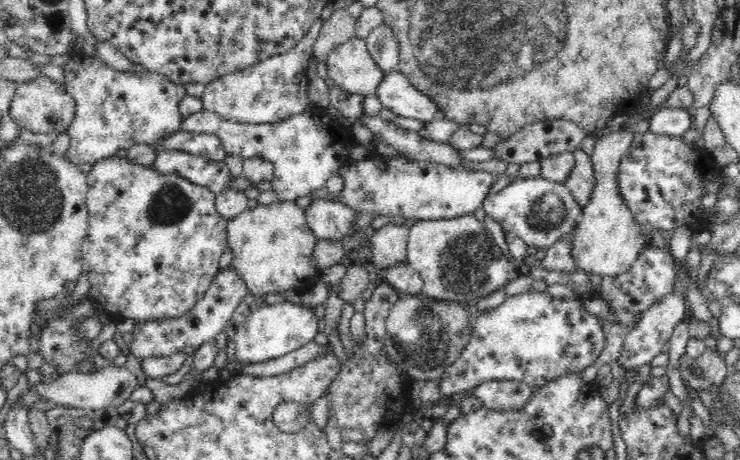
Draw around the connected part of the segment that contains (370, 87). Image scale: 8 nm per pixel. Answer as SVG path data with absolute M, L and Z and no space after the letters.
M352 38L335 46L323 58L328 78L352 94L375 94L385 73L372 60L363 39Z

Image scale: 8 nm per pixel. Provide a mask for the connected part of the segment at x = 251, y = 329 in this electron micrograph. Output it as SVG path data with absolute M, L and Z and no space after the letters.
M294 302L254 306L244 324L231 336L234 341L234 355L228 358L227 362L256 363L270 358L282 358L284 354L290 354L312 342L320 329L319 312L311 307Z

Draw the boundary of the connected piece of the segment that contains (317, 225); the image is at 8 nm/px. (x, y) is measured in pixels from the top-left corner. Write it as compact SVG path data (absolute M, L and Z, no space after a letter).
M312 199L303 211L308 228L311 228L319 239L338 239L350 232L348 222L354 218L354 214L339 201Z

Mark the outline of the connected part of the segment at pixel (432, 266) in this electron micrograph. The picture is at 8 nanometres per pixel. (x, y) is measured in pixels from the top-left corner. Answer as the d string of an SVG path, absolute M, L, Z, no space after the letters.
M474 213L462 217L416 221L409 228L407 261L421 276L422 296L474 303L504 286L520 270L502 253L491 232Z

